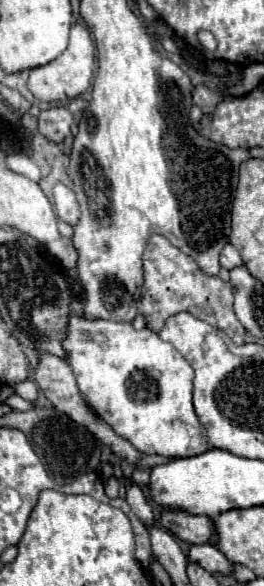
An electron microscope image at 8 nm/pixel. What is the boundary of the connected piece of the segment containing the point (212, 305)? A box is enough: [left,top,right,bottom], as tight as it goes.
[138,235,246,343]

